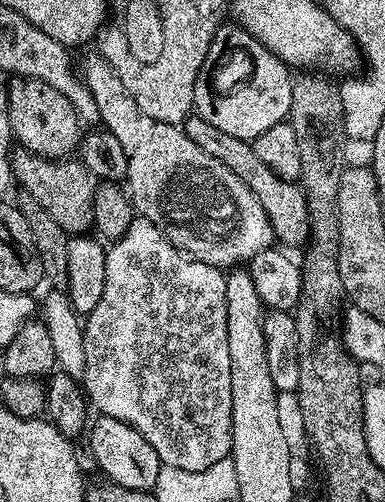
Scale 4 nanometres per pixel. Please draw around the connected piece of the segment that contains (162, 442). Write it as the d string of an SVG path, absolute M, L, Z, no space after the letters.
M135 216L128 232L120 236L106 251L106 263L104 264L104 292L96 303L96 308L85 315L82 327L84 342L84 372L80 379L82 388L86 392L89 405L98 409L99 415L124 420L156 452L156 456L163 466L188 469L190 472L200 472L210 469L224 458L230 457L232 448L232 367L228 360L228 308L224 304L224 284L226 274L219 267L209 266L200 260L190 257L183 250L177 250L162 234L152 220Z

